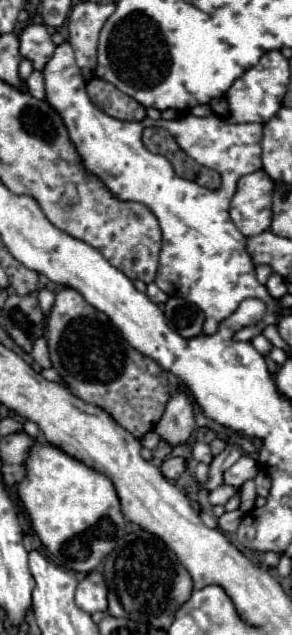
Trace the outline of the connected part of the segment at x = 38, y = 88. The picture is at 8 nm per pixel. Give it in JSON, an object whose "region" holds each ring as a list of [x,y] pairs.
{"region":[[[38,70],[32,72],[32,76],[26,80],[26,86],[28,86],[28,92],[38,98],[38,100],[44,100],[46,98],[46,92],[44,92],[44,78]]]}

